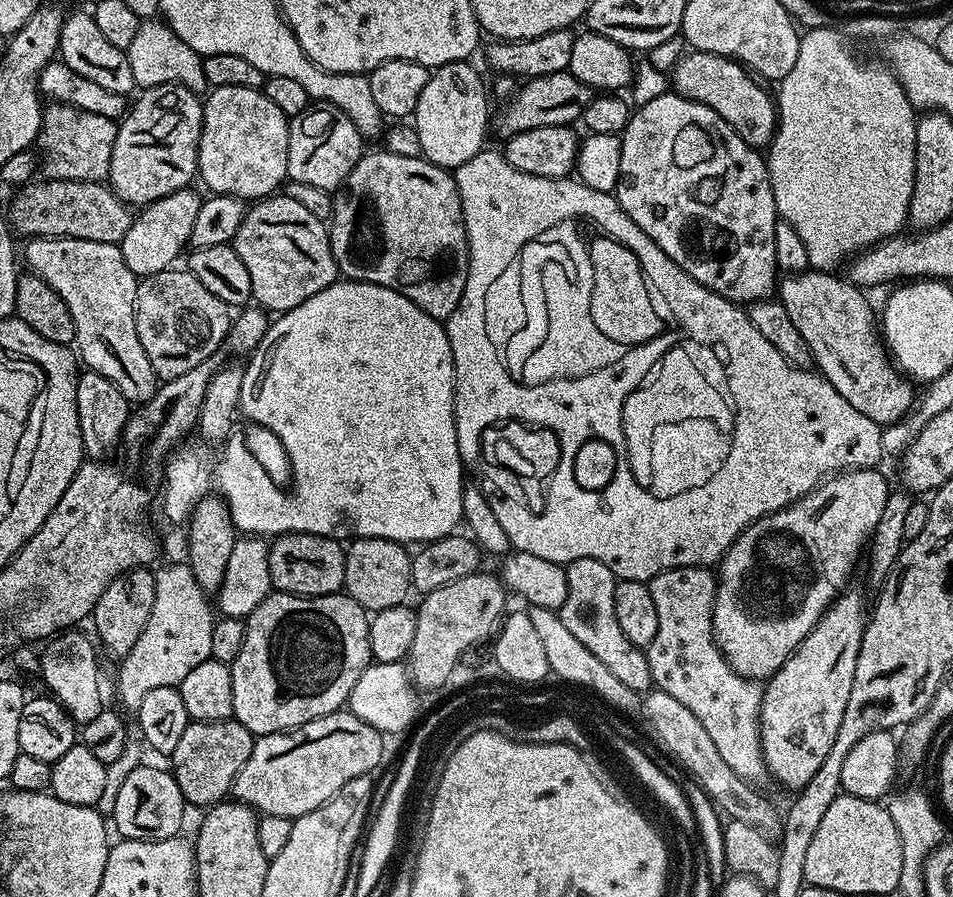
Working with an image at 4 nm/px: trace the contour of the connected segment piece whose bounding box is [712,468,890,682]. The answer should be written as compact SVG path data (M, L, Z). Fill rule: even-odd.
M854 468L847 474L833 474L820 481L816 487L811 488L801 500L793 500L791 504L787 504L782 510L771 512L769 516L758 518L746 530L742 530L742 534L738 534L738 538L726 550L726 554L720 559L718 565L718 579L716 581L716 601L714 602L714 610L712 611L712 633L716 635L716 644L720 648L721 654L728 660L730 665L739 676L745 676L748 680L757 682L767 681L770 677L770 664L781 662L782 654L780 654L780 644L782 646L794 646L792 642L803 642L806 634L810 634L813 626L822 618L833 600L845 591L848 579L852 576L852 567L856 564L856 559L861 559L862 553L866 548L866 541L874 530L874 526L878 526L878 518L882 518L882 510L886 510L886 502L888 501L888 493L890 485L886 477L876 468Z

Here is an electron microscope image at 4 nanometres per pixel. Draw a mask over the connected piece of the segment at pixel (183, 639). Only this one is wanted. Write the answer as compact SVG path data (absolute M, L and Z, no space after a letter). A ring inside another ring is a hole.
M187 562L159 568L154 572L154 610L150 610L150 618L146 618L146 630L142 630L138 642L134 642L134 650L119 661L120 677L116 686L128 710L135 710L142 698L146 698L150 690L158 690L158 686L177 687L182 678L190 674L192 665L206 662L212 655L214 615L208 605L209 593L198 586L198 578L194 578Z

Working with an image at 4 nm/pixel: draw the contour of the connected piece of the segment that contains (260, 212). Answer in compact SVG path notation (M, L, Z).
M285 194L257 200L245 211L234 247L250 273L252 300L272 314L289 312L338 279L325 221L310 214L300 202Z

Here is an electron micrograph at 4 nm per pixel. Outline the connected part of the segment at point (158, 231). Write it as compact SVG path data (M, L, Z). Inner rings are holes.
M187 187L174 194L166 194L166 198L158 198L135 213L130 230L126 230L119 245L122 258L126 258L126 266L130 266L136 277L169 271L175 265L172 263L179 258L180 251L189 247L190 230L194 230L202 203L202 196L192 191L191 187Z

